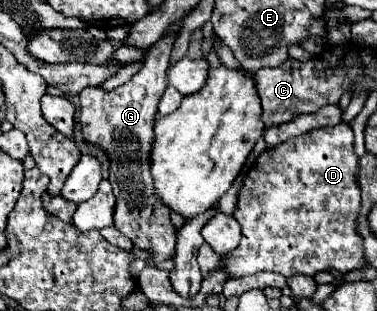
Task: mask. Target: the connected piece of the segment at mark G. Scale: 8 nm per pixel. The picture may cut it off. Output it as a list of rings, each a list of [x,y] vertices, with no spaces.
[[[169,38],[169,42],[157,42],[149,48],[143,68],[123,86],[107,92],[101,88],[89,88],[79,94],[79,122],[81,122],[81,136],[85,142],[91,142],[99,146],[107,158],[109,158],[109,182],[113,186],[113,194],[117,198],[115,204],[115,228],[121,230],[131,242],[137,242],[137,246],[145,246],[145,250],[153,250],[157,258],[173,258],[175,254],[175,226],[171,222],[171,208],[157,198],[157,192],[153,188],[153,176],[151,176],[151,146],[153,146],[153,126],[155,126],[155,114],[157,104],[167,88],[167,68],[169,68],[169,54],[173,48],[175,38]]]

